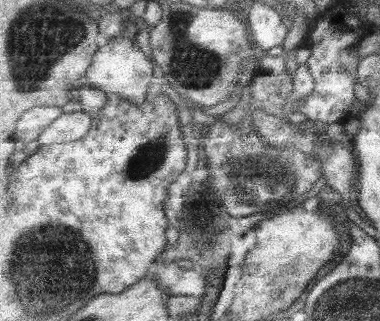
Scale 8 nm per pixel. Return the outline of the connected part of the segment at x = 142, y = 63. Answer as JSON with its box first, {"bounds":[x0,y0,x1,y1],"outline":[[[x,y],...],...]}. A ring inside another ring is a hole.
{"bounds":[81,30,157,104],"outline":[[[127,30],[127,32],[119,38],[114,38],[112,42],[108,42],[104,48],[100,48],[95,56],[89,74],[81,79],[86,86],[94,86],[100,88],[110,94],[120,94],[124,100],[130,100],[135,104],[142,104],[148,98],[148,90],[152,86],[154,80],[154,68],[157,62],[144,54],[144,52],[134,42],[136,31]]]}

